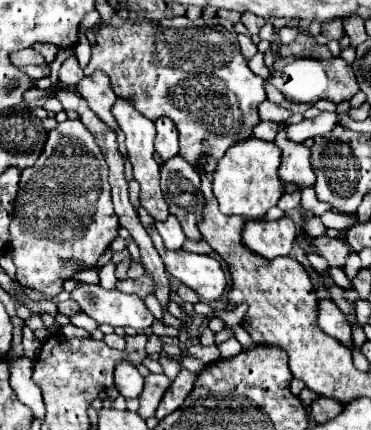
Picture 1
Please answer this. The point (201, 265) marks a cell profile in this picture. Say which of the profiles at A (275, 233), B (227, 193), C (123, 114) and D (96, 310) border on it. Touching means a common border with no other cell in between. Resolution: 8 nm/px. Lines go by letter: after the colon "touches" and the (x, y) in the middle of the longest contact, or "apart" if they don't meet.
A: apart
B: apart
C: touches (148, 212)
D: apart

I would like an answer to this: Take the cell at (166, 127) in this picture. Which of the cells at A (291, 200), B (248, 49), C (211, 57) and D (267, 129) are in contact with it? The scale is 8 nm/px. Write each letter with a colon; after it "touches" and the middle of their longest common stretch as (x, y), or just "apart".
A: apart
B: apart
C: touches (176, 128)
D: apart

